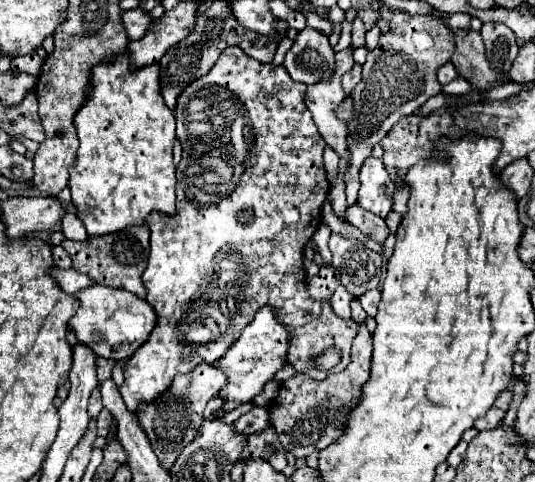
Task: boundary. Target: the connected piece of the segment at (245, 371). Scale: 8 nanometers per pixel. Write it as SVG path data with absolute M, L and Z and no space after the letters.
M262 307L256 313L254 321L236 339L236 343L228 347L226 355L218 361L220 369L224 369L228 375L228 385L220 391L220 395L226 401L226 407L224 407L226 411L234 409L234 405L252 401L264 389L264 385L270 379L274 379L274 375L286 365L290 331L292 327L284 327L284 323L276 319L276 311L272 311L272 307Z

